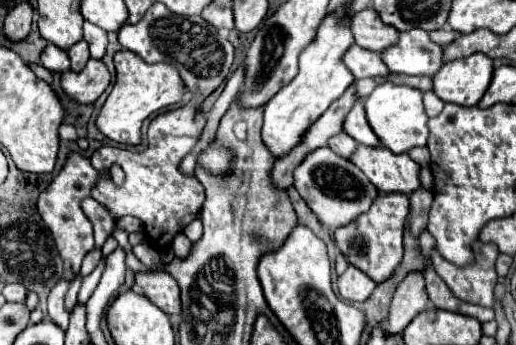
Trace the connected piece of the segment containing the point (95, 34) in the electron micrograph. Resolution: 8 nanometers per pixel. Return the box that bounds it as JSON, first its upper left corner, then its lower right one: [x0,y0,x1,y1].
[83,22,107,58]

